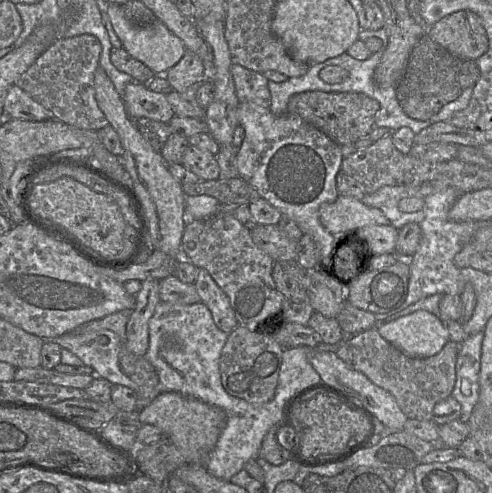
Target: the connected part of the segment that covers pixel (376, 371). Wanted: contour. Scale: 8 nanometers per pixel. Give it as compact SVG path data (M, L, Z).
M371 328L349 337L336 354L372 383L389 392L408 419L432 420L434 406L452 394L458 350L459 344L449 340L434 356L424 359L410 358L382 338L377 329Z

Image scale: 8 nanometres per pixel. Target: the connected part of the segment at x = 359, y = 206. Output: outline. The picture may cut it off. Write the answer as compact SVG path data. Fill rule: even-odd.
M341 195L334 202L321 204L319 220L326 231L334 236L368 225L390 224L381 210Z

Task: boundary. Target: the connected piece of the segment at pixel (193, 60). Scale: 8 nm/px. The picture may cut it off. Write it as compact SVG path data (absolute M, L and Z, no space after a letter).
M185 51L182 59L166 72L166 79L174 91L186 91L194 83L206 78L206 65L192 51Z

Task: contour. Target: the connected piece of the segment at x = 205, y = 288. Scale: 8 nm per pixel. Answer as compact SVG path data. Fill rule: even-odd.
M198 268L194 285L201 302L210 310L216 326L230 334L238 326L238 321L227 295L203 268Z

